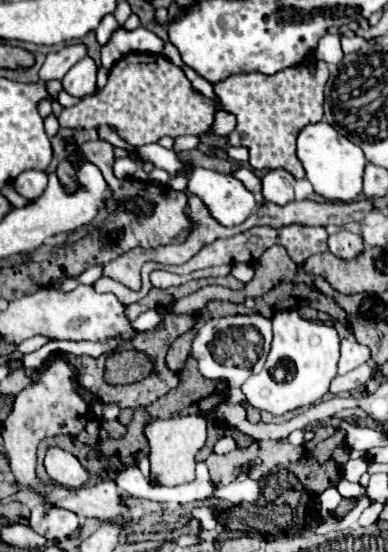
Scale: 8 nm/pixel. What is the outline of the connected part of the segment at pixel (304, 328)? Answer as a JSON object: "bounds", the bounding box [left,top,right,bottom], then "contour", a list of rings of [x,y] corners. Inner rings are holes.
{"bounds":[242,310,340,416],"contour":[[[282,310],[280,314],[274,314],[272,332],[274,332],[274,338],[270,344],[266,364],[262,372],[258,372],[256,376],[250,376],[242,384],[242,392],[246,394],[246,400],[250,406],[282,416],[290,410],[312,406],[328,392],[328,386],[336,376],[336,366],[340,358],[340,338],[336,328],[312,324],[304,320],[296,310]],[[278,364],[286,366],[284,382],[276,382],[272,376],[272,370]]]}

